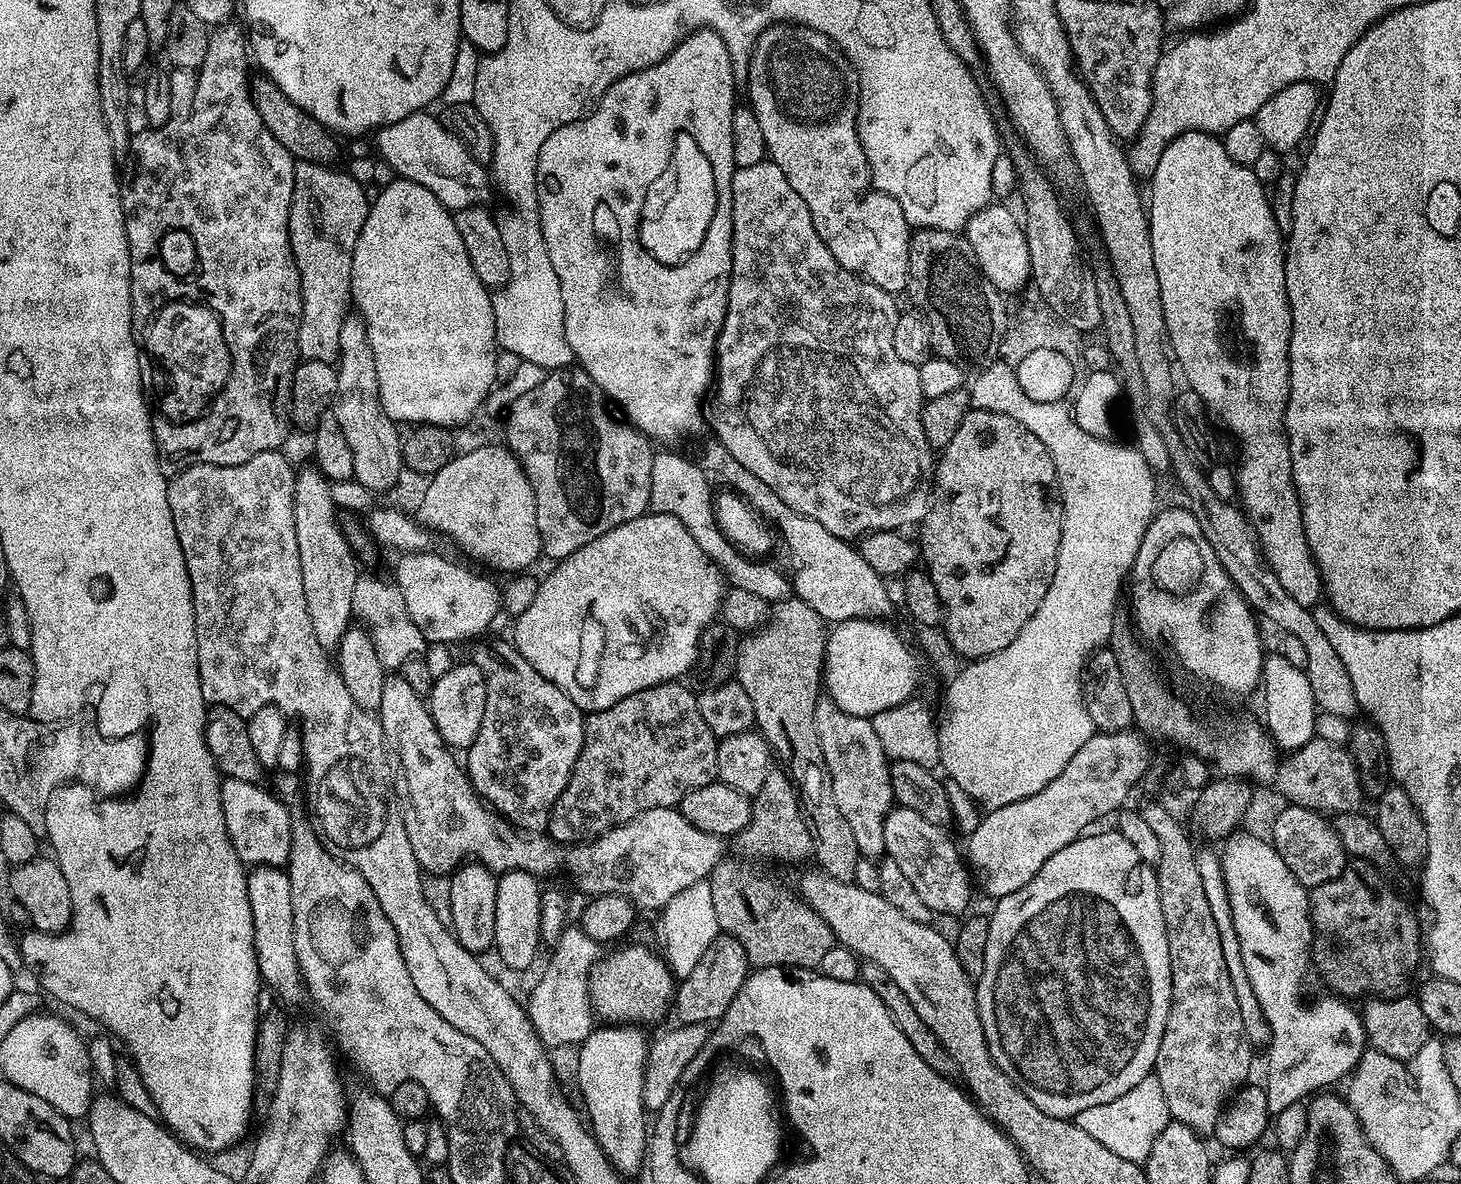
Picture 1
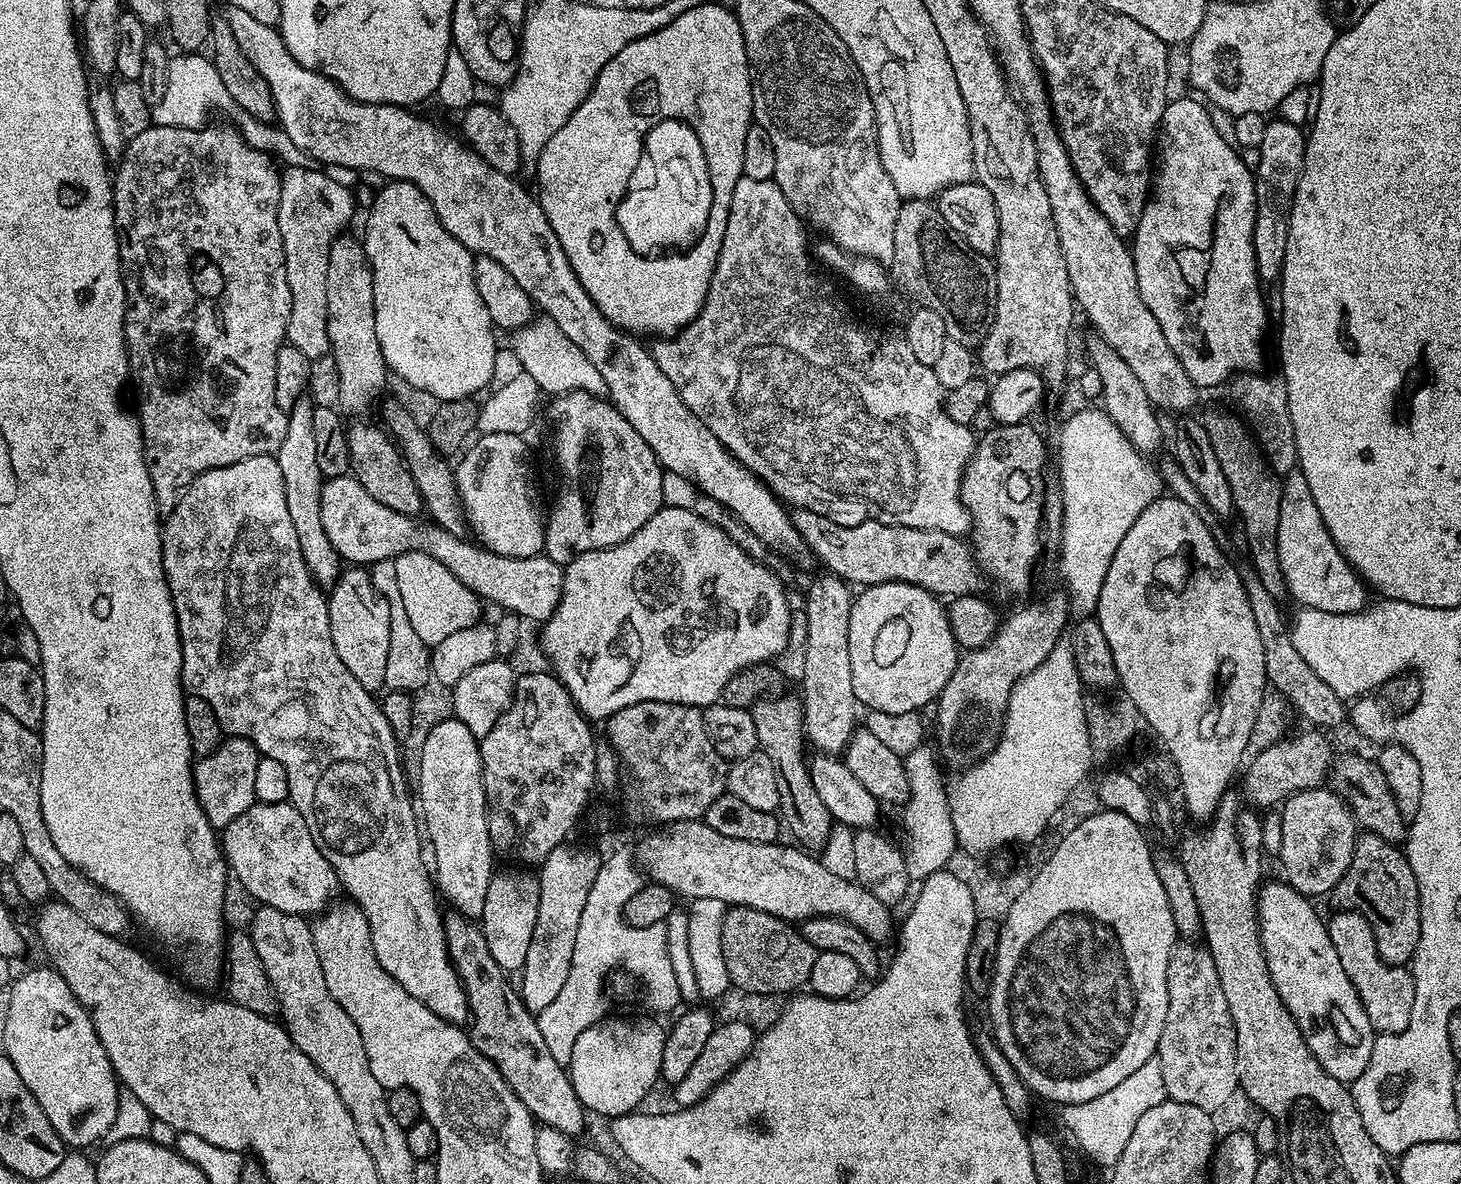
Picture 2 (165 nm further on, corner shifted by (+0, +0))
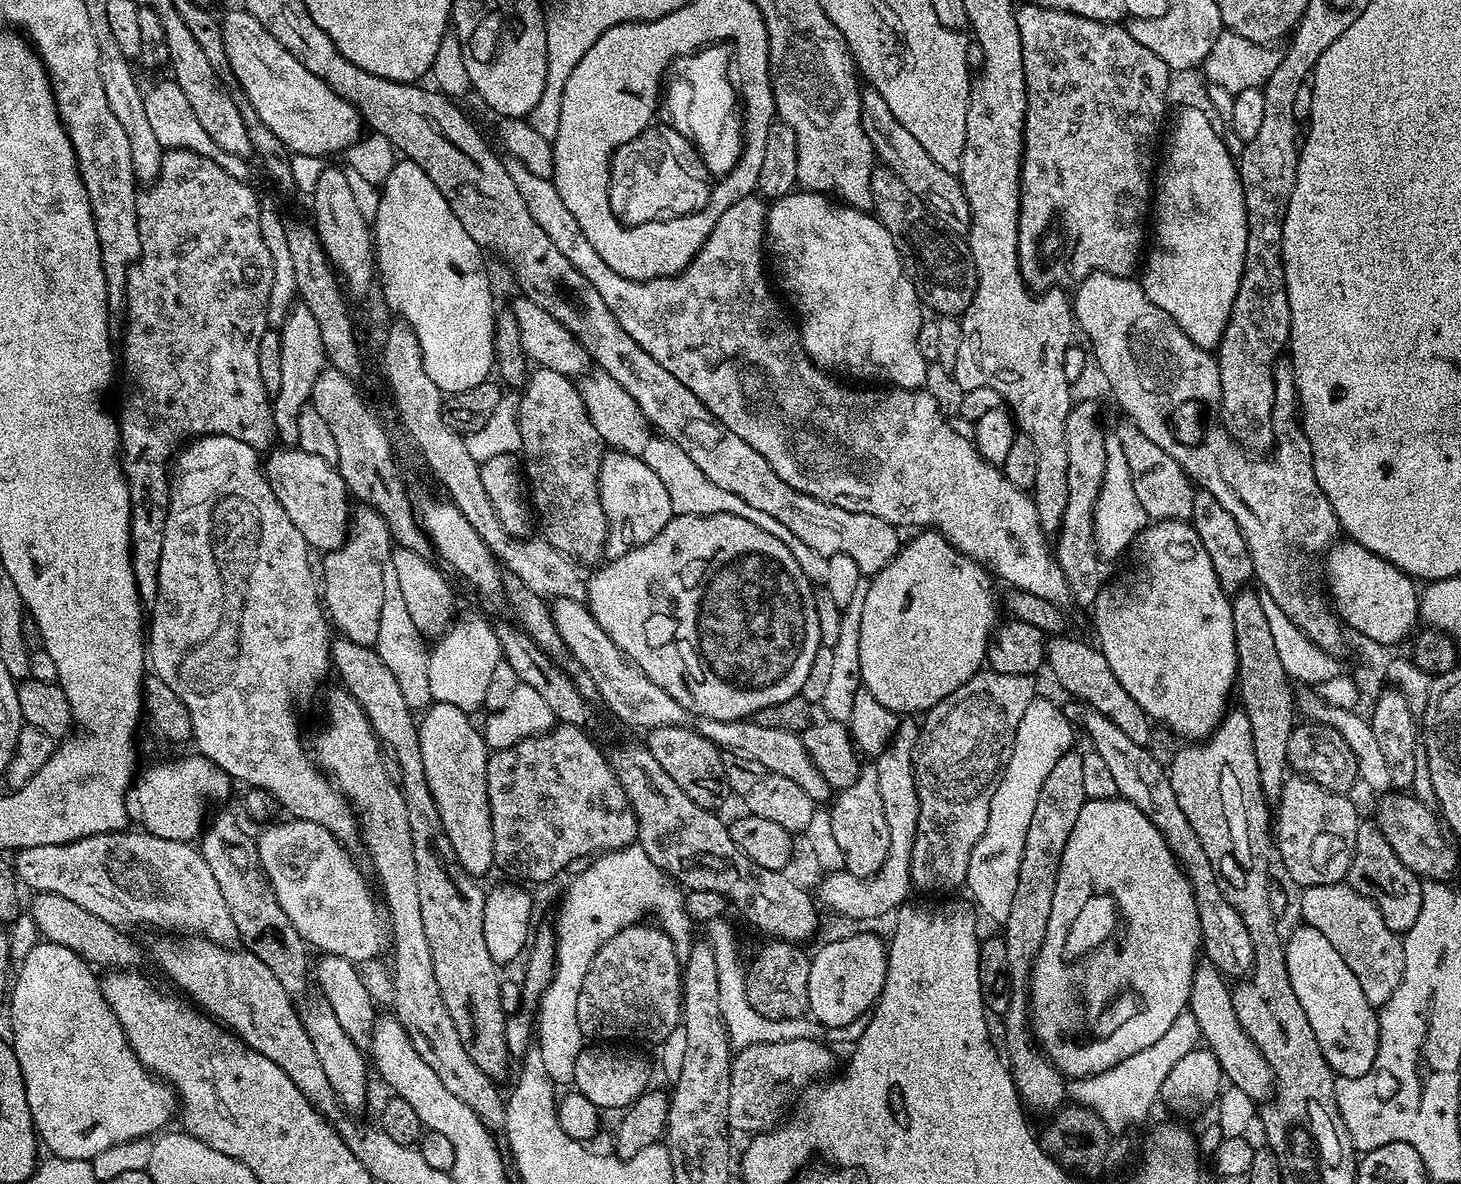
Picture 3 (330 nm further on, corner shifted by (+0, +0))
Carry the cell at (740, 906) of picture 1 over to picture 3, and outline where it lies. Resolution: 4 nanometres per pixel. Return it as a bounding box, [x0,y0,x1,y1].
[744,938,812,1020]

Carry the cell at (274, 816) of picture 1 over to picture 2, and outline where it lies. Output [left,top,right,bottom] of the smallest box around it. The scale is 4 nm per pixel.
[222,802,338,918]

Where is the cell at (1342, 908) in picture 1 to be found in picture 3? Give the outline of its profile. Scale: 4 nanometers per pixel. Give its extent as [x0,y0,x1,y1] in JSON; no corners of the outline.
[1346,822,1424,934]

